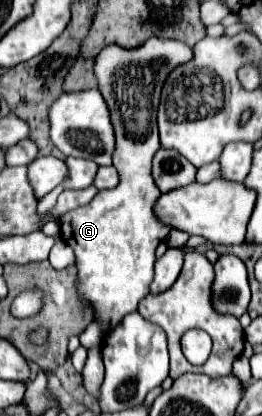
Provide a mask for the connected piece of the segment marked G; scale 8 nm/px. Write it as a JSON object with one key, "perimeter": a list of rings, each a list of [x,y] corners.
{"perimeter":[[[148,39],[148,43],[136,51],[124,51],[122,47],[112,45],[96,57],[94,71],[98,89],[104,99],[108,99],[112,123],[116,127],[118,145],[114,165],[120,171],[120,187],[100,191],[92,203],[62,215],[59,226],[61,238],[76,253],[80,297],[94,305],[96,319],[102,321],[104,333],[108,333],[126,313],[136,311],[140,299],[148,295],[148,283],[154,275],[154,251],[172,229],[156,215],[156,201],[162,193],[196,181],[198,169],[184,155],[174,149],[160,149],[156,127],[156,107],[162,83],[168,77],[168,71],[186,63],[186,59],[192,59],[192,49],[174,39]]]}

